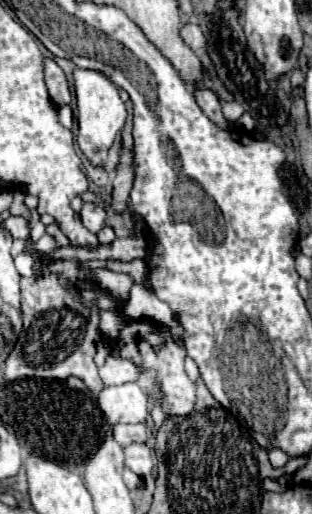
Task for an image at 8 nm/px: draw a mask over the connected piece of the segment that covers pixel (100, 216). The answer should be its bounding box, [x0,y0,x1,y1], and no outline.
[80,202,106,232]

